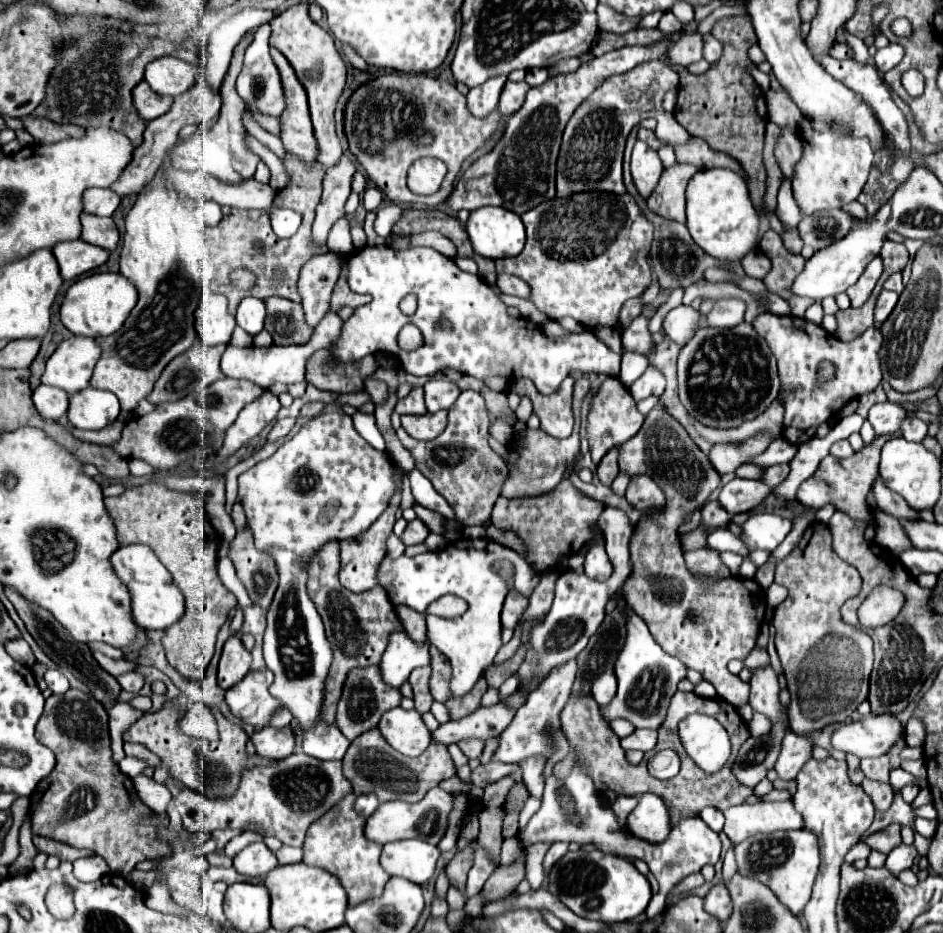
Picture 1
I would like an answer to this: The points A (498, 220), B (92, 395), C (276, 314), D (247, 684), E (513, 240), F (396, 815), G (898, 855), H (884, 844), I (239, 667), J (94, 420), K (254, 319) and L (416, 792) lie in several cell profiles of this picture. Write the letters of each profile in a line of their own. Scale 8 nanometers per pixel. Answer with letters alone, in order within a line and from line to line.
A E
B J
C
D
F
G
H
I
K
L

